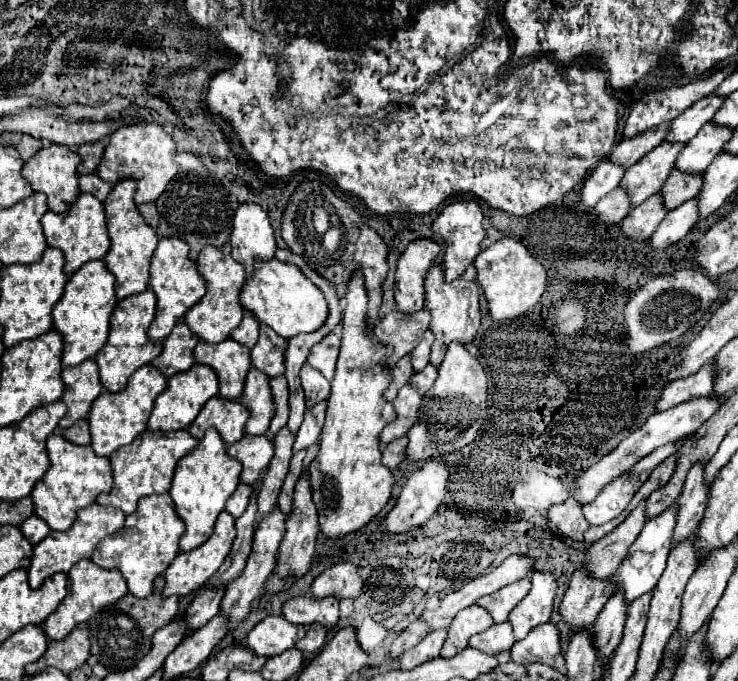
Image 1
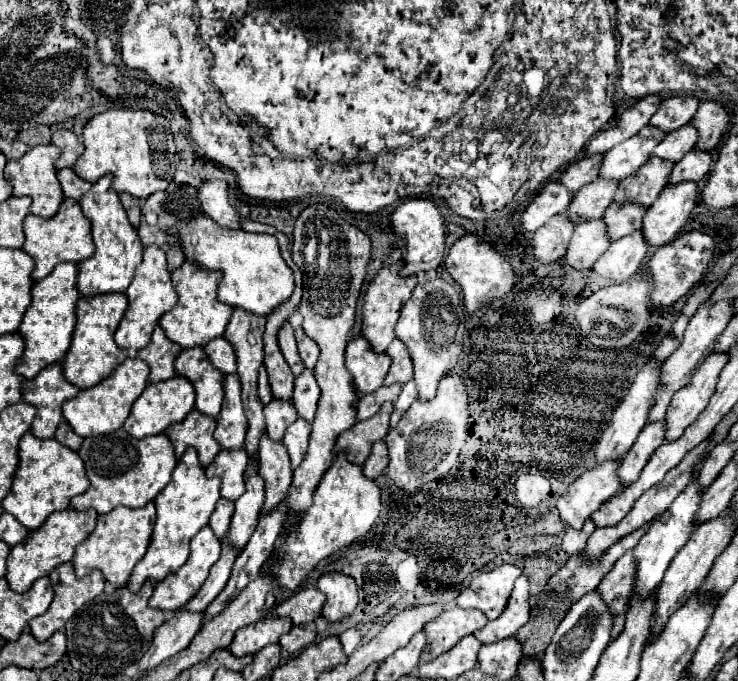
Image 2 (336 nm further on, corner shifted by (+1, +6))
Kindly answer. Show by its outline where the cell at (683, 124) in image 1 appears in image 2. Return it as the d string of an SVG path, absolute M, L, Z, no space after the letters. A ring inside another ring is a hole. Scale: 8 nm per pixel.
M648 126L642 128L640 134L620 142L602 156L598 178L624 180L626 176L634 174L648 160L652 148L656 148L656 144L660 144L662 138L664 132Z

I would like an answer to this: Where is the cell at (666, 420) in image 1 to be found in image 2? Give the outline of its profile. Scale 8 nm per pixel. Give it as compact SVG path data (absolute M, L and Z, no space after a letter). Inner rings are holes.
M604 462L586 474L582 474L576 482L568 486L568 490L558 498L560 520L580 530L584 522L610 498L620 490L620 482L616 476L616 468L620 462Z

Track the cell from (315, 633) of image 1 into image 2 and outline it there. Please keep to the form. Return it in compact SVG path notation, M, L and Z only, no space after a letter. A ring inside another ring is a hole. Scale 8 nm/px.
M314 622L292 626L292 630L280 638L280 648L288 654L294 654L294 652L300 652L302 648L306 648L308 644L312 644L314 638L316 638Z

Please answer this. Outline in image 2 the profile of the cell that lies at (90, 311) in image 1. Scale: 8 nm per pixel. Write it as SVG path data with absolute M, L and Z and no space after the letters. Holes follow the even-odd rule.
M62 262L56 264L54 272L32 286L32 304L28 306L24 320L20 322L18 334L24 338L24 354L16 362L16 374L22 378L34 378L40 370L50 364L60 362L70 346L72 332L76 326L76 302L80 294L76 292L76 264Z

